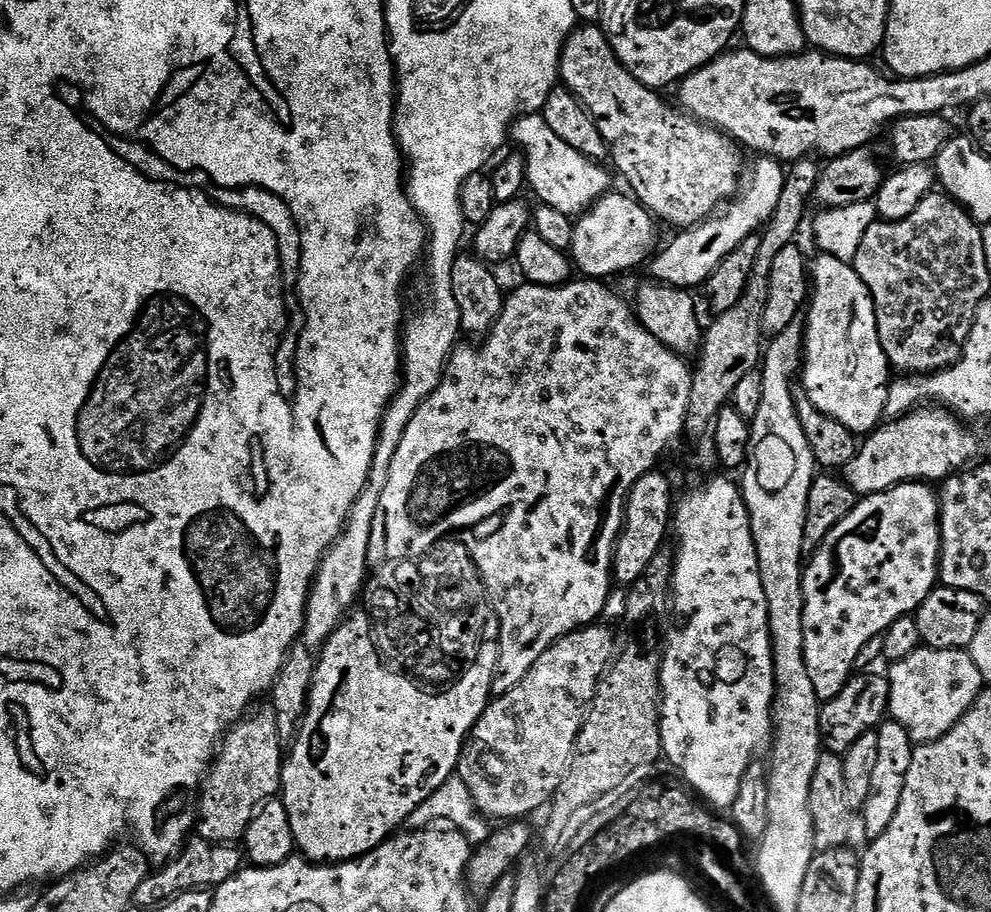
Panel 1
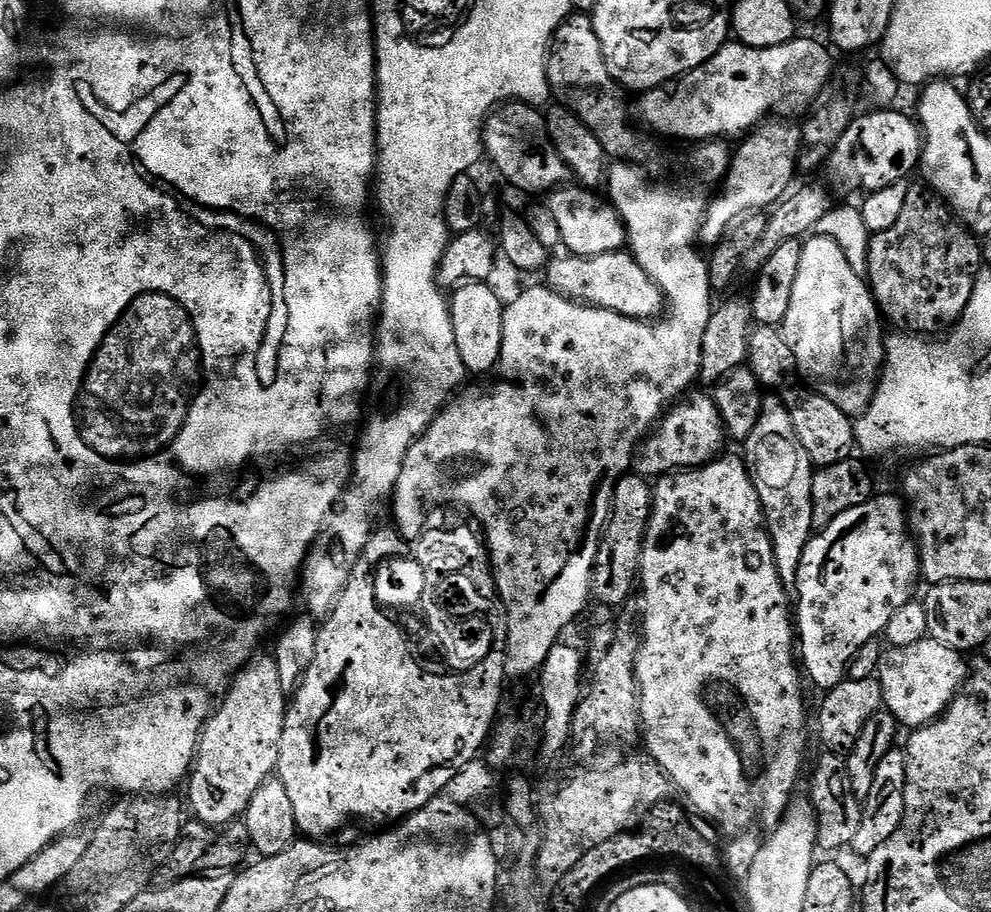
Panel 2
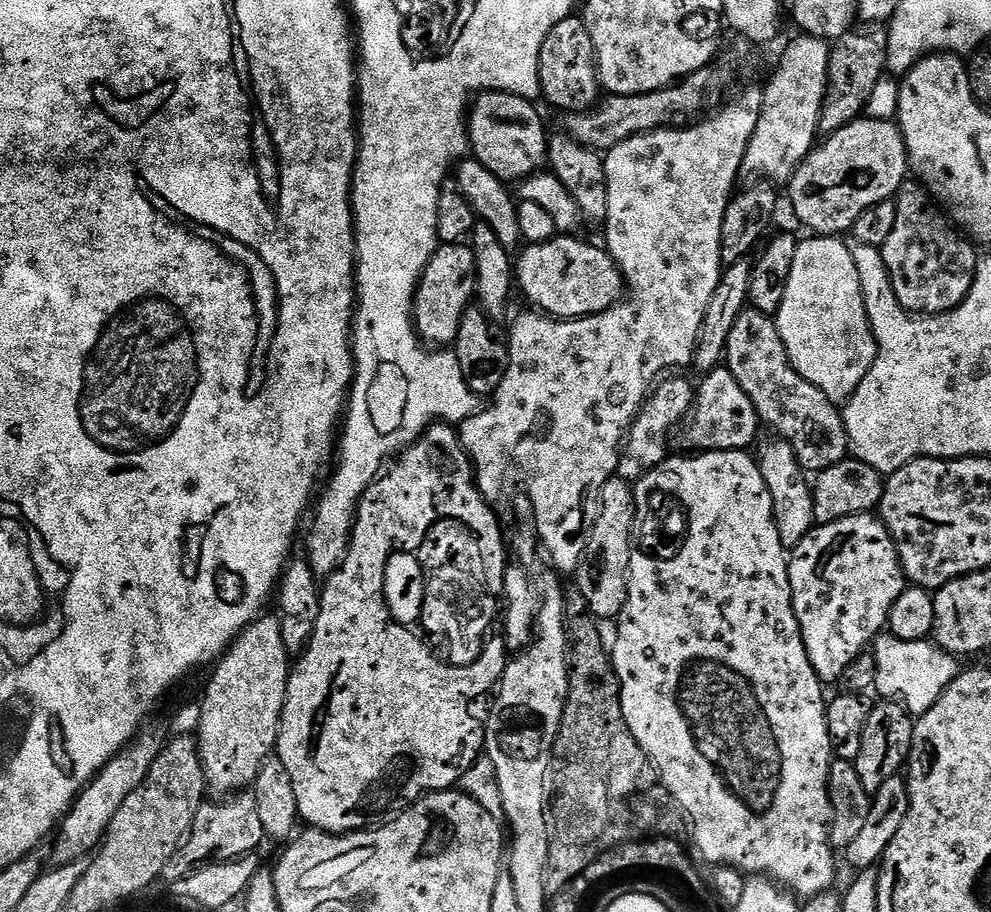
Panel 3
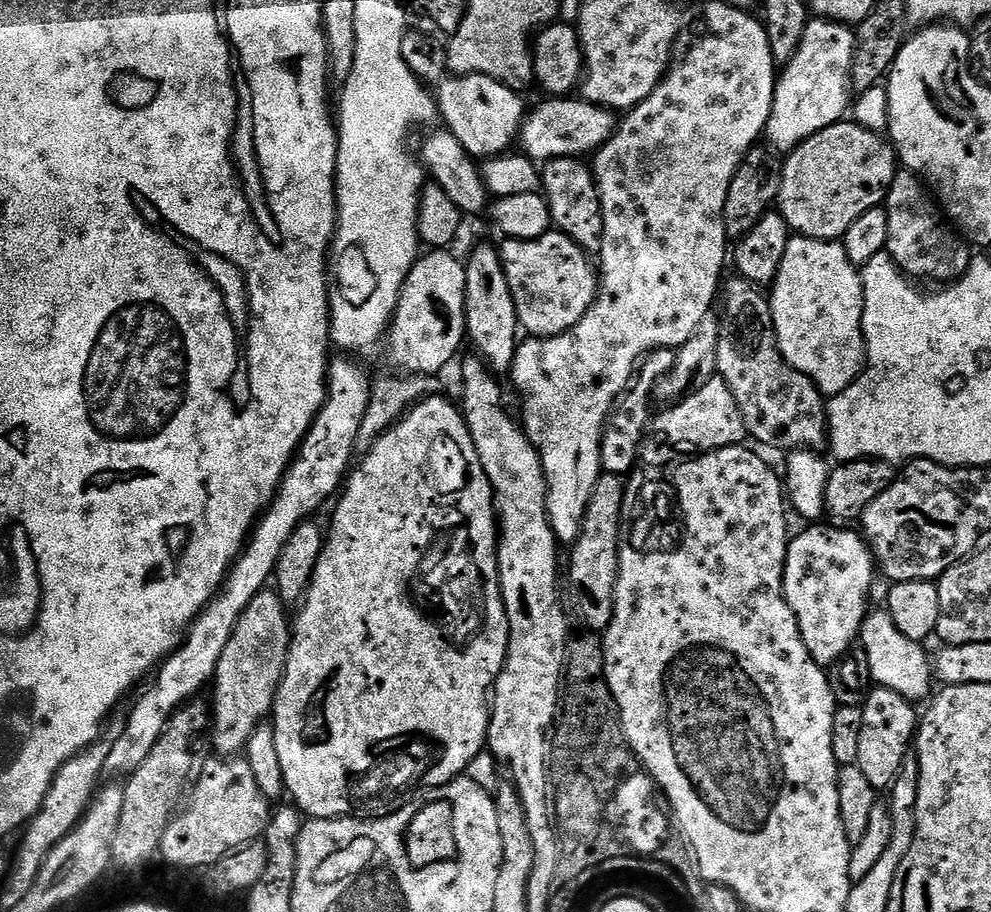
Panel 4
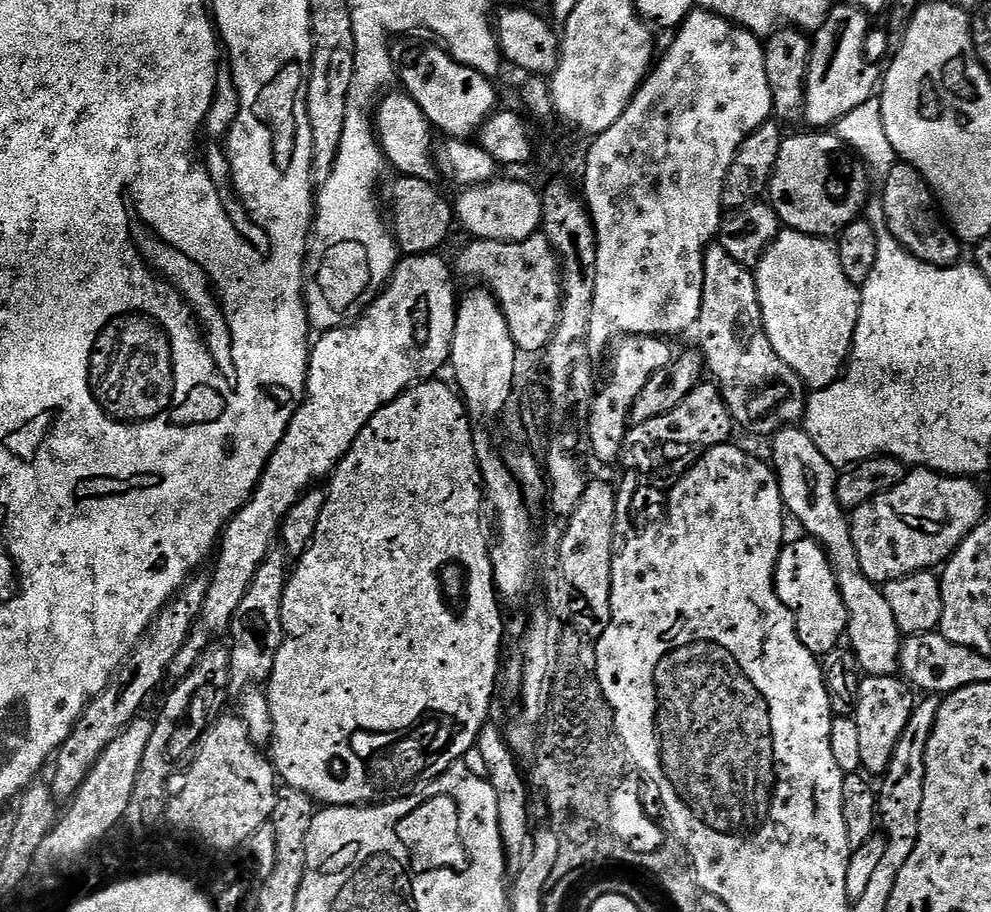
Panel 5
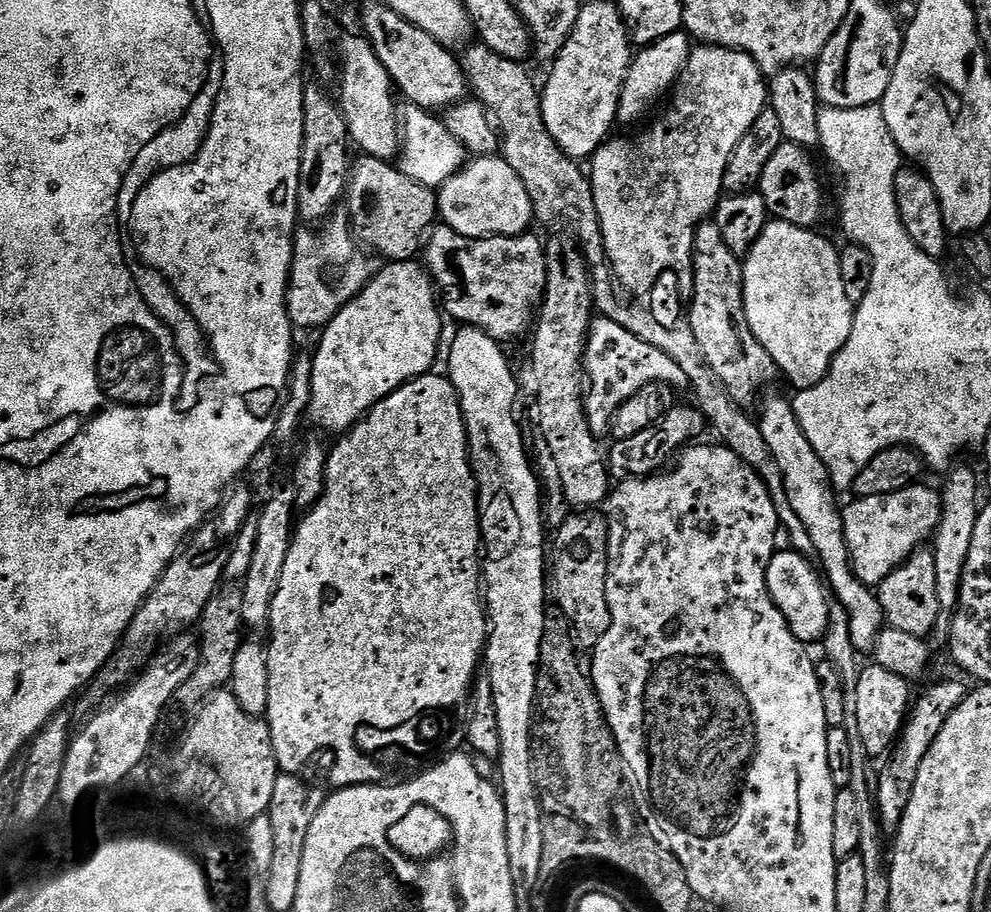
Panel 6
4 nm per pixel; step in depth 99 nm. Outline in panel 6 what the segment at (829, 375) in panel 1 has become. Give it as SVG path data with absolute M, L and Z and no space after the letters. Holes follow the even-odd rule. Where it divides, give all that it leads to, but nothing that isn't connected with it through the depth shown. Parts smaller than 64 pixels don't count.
M773 219L765 226L758 238L758 242L754 242L754 246L742 260L744 266L744 309L746 310L746 322L750 322L750 330L757 342L764 347L766 354L770 354L770 358L774 358L779 375L783 379L785 376L793 384L793 389L796 390L813 388L818 386L818 382L822 382L822 378L826 378L834 358L842 350L842 346L846 346L846 342L850 338L852 317L854 315L854 306L850 302L850 298L846 294L846 286L842 282L842 266L840 265L840 254L837 245L832 245L826 237L819 236L818 233L819 231L810 228L799 228L785 220Z

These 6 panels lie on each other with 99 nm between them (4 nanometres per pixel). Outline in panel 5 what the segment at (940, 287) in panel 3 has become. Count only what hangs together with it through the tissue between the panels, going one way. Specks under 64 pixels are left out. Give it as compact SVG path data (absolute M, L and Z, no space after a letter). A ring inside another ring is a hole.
M898 162L883 177L884 202L883 223L887 224L890 234L914 258L926 262L930 266L950 268L953 264L961 263L960 248L962 241L952 231L947 220L944 219L938 201L932 194L932 189L922 178L922 174L909 164Z

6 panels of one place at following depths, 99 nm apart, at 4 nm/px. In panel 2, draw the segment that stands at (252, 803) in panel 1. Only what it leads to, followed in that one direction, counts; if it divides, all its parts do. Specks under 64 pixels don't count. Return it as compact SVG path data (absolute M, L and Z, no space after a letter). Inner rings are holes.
M253 655L248 665L236 673L229 683L227 692L215 705L208 721L204 723L204 729L200 732L200 741L196 747L194 763L186 780L189 804L187 807L190 812L192 807L191 815L201 824L209 824L211 828L222 828L239 821L244 811L250 806L250 798L258 794L258 786L273 779L278 769L278 758L282 750L282 730L286 726L290 700L282 690L275 655L260 655Z

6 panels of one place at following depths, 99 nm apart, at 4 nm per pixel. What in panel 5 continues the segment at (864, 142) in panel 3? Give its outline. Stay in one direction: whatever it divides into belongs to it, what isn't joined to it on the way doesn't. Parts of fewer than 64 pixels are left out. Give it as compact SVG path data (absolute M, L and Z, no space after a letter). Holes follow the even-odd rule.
M807 130L797 136L785 135L780 141L778 162L768 183L767 199L778 214L781 225L793 232L825 238L839 237L845 226L861 219L868 200L869 169L855 151L849 150L839 136L828 130Z

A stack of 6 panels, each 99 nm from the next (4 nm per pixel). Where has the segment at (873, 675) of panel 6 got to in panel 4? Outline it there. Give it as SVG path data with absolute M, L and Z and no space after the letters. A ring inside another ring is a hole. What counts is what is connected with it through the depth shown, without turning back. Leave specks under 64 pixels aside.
M876 686L864 698L864 704L860 708L858 756L855 765L862 770L862 774L866 774L872 788L883 790L896 779L907 761L904 759L907 756L909 759L918 727L918 712L916 716L912 709L915 708L913 701L908 700L898 690Z

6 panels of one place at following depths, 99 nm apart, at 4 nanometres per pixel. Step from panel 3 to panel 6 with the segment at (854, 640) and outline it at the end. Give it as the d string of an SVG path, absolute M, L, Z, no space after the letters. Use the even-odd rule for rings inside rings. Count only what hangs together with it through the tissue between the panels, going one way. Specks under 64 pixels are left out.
M795 550L787 551L777 551L768 563L768 592L786 618L788 629L792 631L794 638L798 638L805 646L812 646L815 640L816 643L823 641L824 631L828 628L830 598L825 581L814 564L812 569L809 557Z

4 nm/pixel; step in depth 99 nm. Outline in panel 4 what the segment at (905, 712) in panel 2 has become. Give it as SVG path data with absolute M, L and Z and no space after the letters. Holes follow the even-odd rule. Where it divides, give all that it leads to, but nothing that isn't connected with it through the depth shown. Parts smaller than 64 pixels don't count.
M887 611L875 612L865 616L858 637L859 647L868 653L868 675L871 683L882 688L898 690L913 702L924 699L927 701L933 691L934 673L929 653L924 653L925 645L906 638L906 634L902 634L902 630L894 626ZM928 691L930 691L929 696Z

